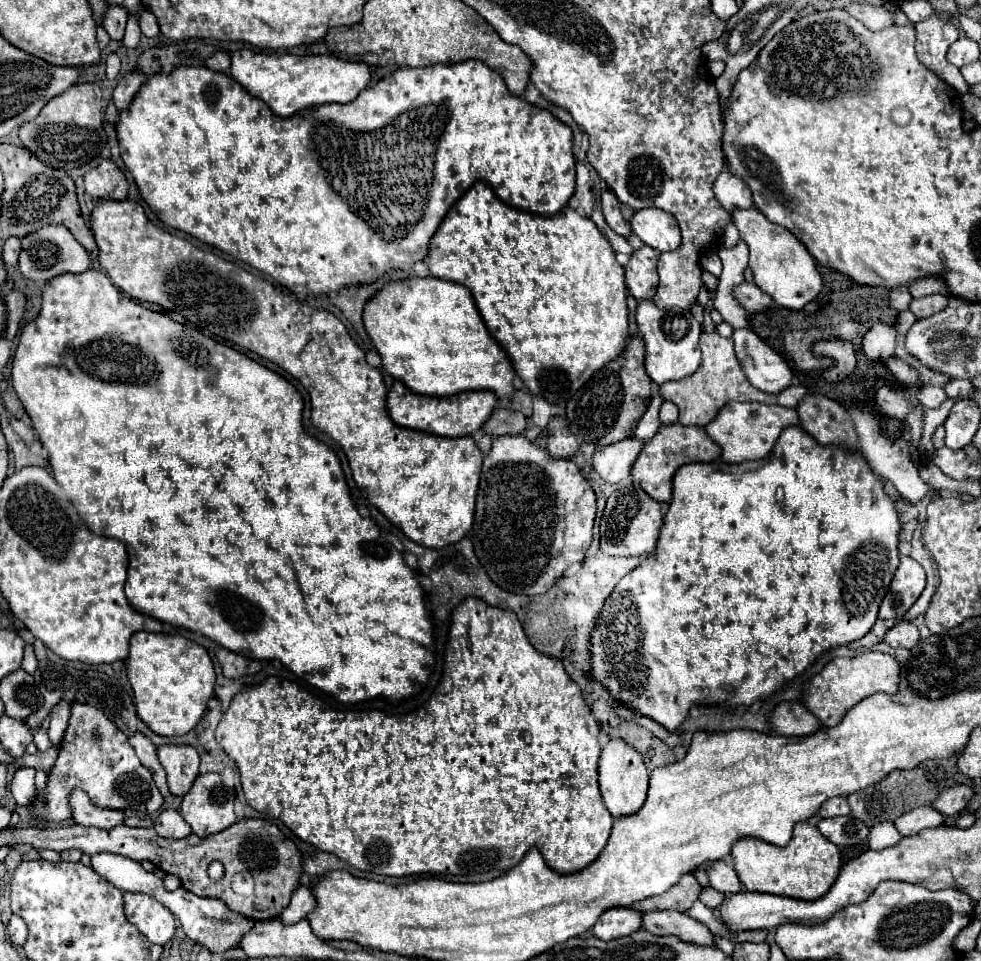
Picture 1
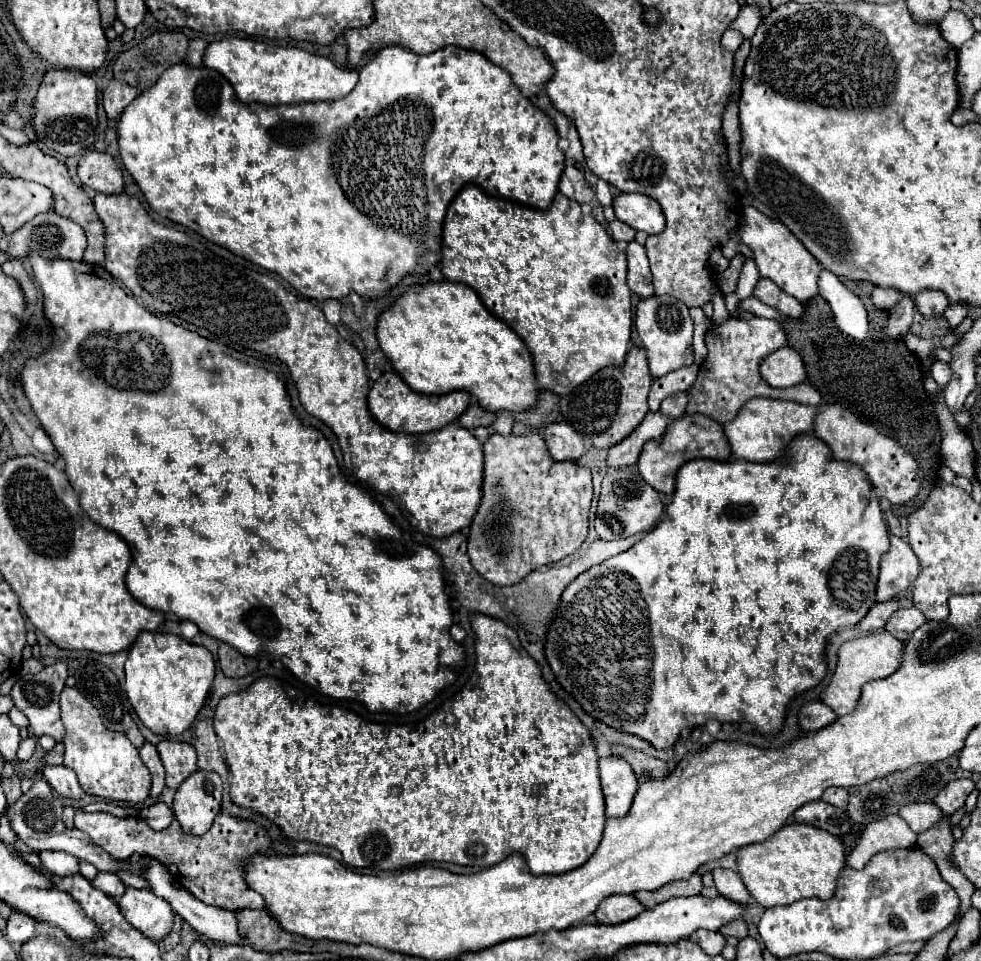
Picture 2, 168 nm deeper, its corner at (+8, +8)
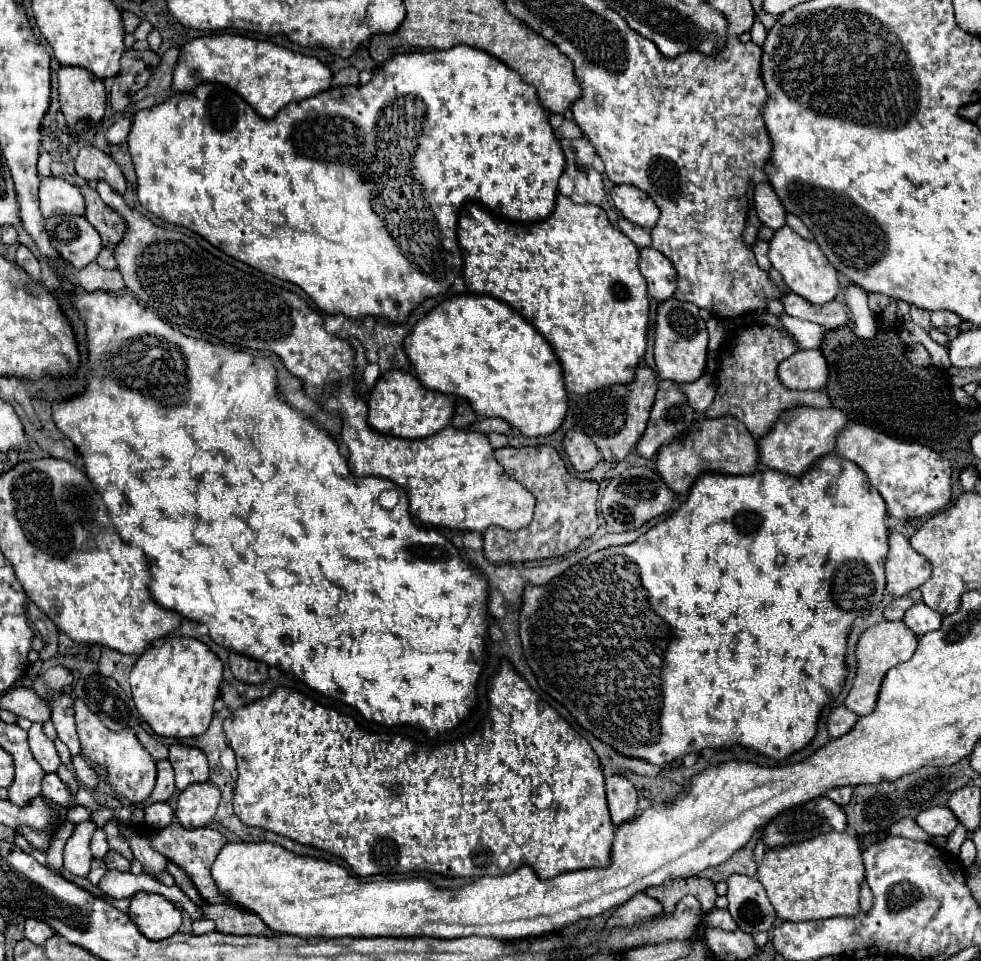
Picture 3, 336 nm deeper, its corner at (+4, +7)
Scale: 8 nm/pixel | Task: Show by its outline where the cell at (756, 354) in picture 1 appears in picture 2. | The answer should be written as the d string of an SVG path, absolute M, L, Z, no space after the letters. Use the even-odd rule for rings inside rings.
M783 347L767 355L759 365L761 377L771 387L793 387L805 379L805 367L797 351Z

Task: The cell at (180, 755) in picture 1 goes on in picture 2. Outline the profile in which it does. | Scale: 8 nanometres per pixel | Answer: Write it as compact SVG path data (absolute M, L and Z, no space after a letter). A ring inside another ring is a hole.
M165 739L157 745L157 751L167 771L167 787L171 789L177 789L197 769L195 749L185 741Z

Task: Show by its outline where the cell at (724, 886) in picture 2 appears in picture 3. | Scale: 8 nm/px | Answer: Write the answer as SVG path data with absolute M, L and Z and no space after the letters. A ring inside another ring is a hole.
M733 874L727 880L727 884L729 884L727 892L729 912L737 922L739 930L749 934L771 930L777 914L767 898L763 884L755 878L739 874Z

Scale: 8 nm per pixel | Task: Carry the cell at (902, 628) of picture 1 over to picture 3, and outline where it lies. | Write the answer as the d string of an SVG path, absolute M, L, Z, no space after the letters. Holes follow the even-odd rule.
M919 602L919 604L913 604L907 612L905 612L905 618L903 622L917 634L917 636L923 636L925 632L929 630L937 630L941 626L941 620L943 616L933 612L927 604Z

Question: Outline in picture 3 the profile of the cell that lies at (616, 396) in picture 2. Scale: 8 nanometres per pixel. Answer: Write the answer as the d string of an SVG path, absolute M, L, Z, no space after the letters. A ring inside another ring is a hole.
M641 366L637 368L635 380L629 386L609 386L599 392L591 392L575 398L571 406L573 418L577 426L587 436L591 436L591 440L597 444L597 448L603 454L603 460L619 462L619 460L625 460L635 450L639 438L645 432L657 386L659 384L657 384L655 372L647 366Z

